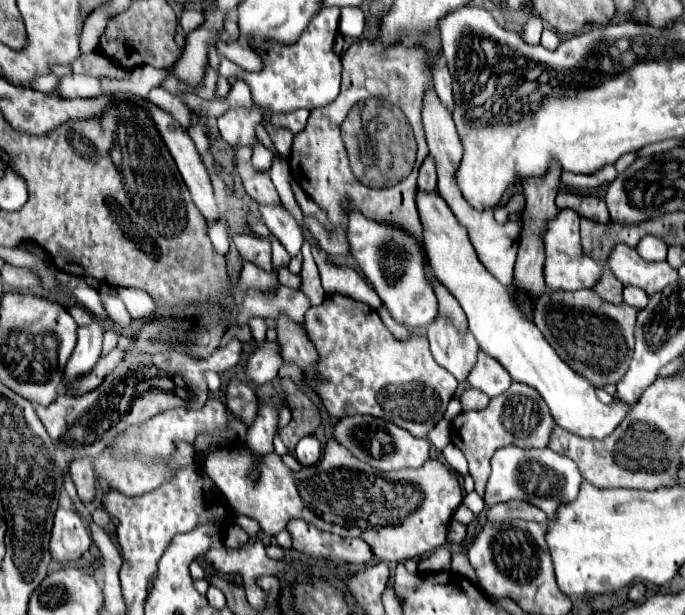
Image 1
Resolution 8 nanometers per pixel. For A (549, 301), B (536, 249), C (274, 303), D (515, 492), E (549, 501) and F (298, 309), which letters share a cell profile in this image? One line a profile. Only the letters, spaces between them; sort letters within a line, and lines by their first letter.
A
B
C F
D E

